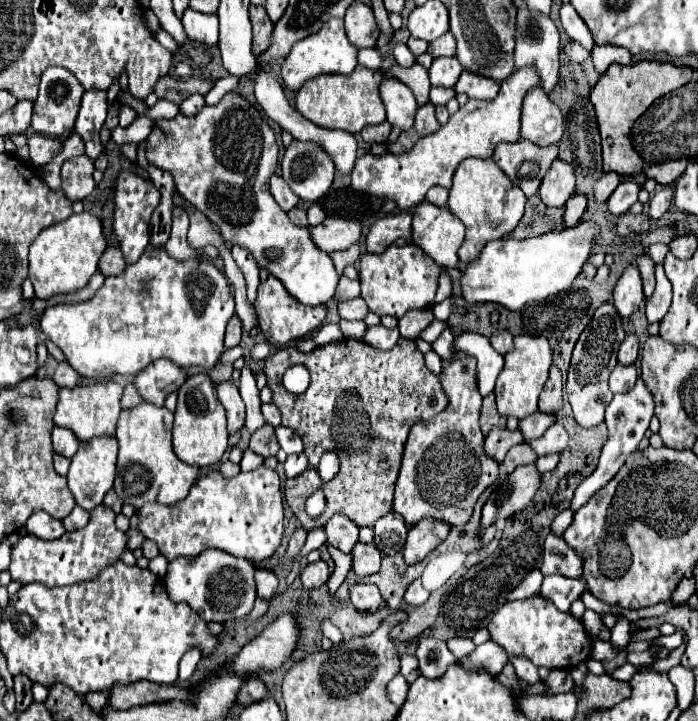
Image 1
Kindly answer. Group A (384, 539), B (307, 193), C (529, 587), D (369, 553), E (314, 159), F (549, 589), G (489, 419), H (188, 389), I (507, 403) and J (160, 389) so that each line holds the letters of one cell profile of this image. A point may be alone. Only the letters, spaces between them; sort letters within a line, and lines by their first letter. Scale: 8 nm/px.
A
B E
C
D
F
G
H
I
J

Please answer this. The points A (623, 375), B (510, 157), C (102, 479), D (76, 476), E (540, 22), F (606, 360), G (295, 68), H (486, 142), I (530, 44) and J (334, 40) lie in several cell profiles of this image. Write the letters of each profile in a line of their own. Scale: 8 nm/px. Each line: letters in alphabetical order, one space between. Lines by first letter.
A
B
C D
E I
F
G J
H

